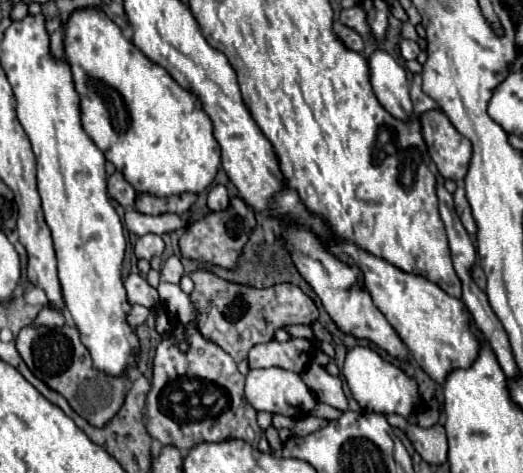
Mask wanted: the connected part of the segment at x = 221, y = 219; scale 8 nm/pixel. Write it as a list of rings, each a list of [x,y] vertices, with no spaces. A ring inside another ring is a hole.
[[[231,197],[231,203],[225,211],[209,213],[201,221],[187,225],[185,235],[179,239],[181,253],[185,257],[191,257],[203,263],[221,265],[225,269],[231,269],[235,267],[235,259],[239,259],[239,251],[243,249],[243,243],[247,243],[249,231],[253,231],[253,225],[255,225],[255,215],[251,207],[239,197]]]

